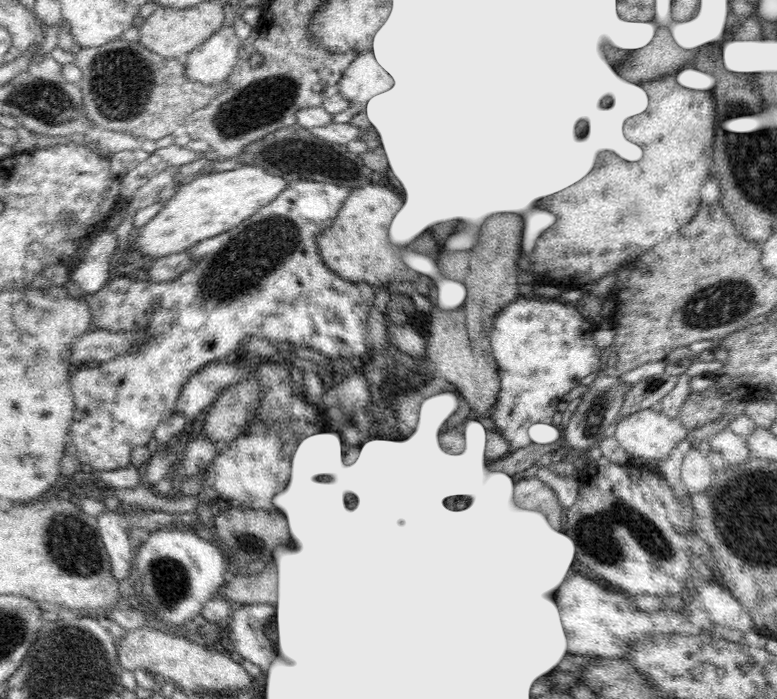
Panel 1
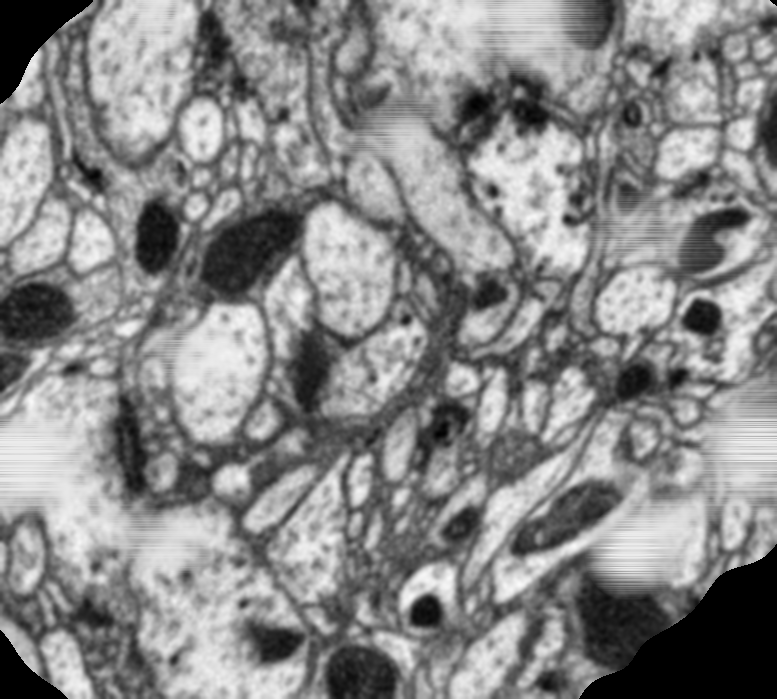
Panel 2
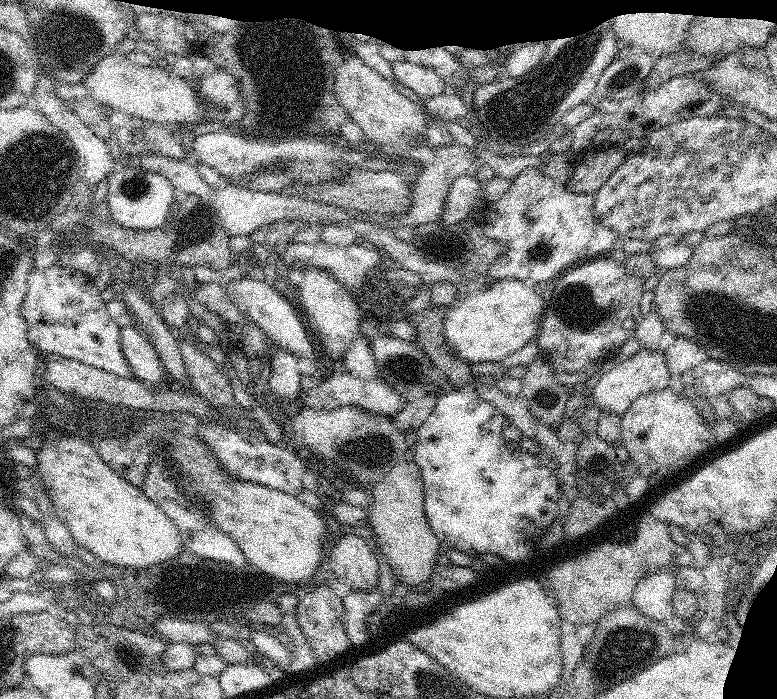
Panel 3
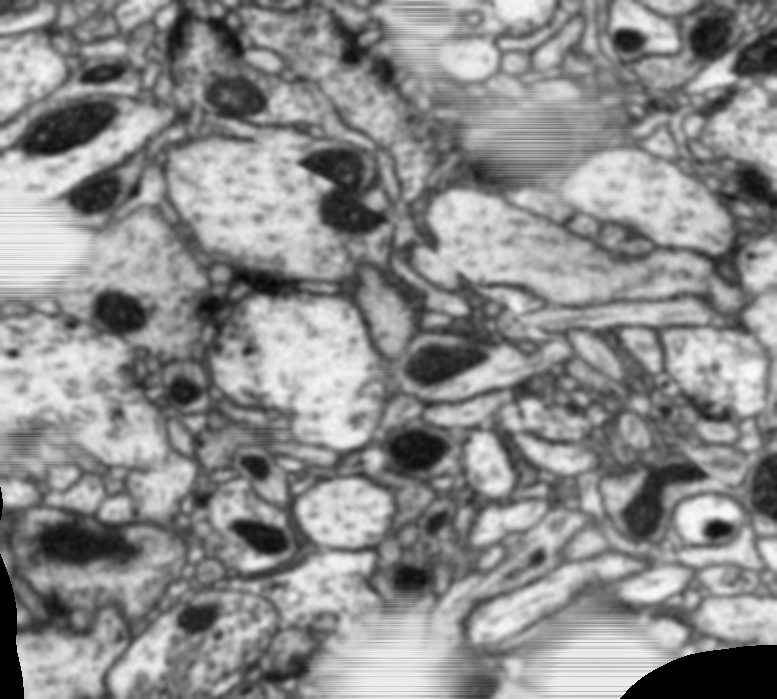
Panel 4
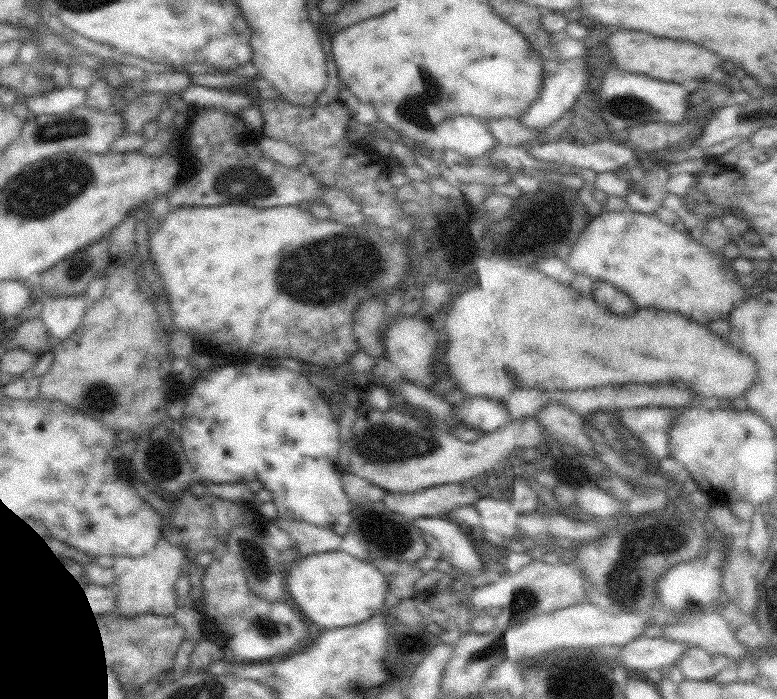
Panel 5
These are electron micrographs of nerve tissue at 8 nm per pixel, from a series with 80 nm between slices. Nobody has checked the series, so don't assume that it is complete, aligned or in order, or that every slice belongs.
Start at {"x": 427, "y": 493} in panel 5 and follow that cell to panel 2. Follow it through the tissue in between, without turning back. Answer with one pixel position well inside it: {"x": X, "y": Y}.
{"x": 531, "y": 312}

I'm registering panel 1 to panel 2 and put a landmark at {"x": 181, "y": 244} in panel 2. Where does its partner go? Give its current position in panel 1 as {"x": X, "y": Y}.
{"x": 264, "y": 121}

